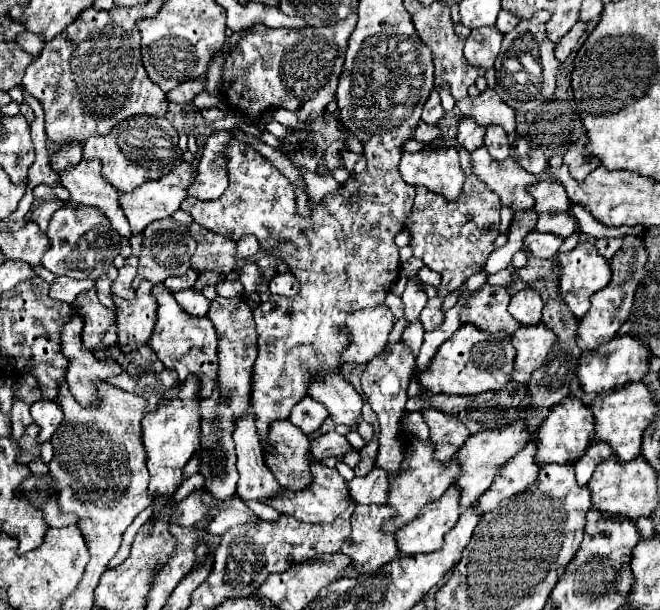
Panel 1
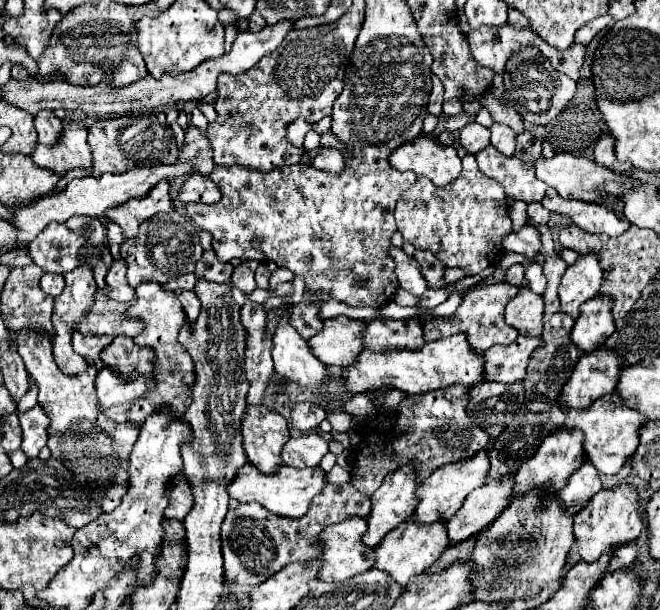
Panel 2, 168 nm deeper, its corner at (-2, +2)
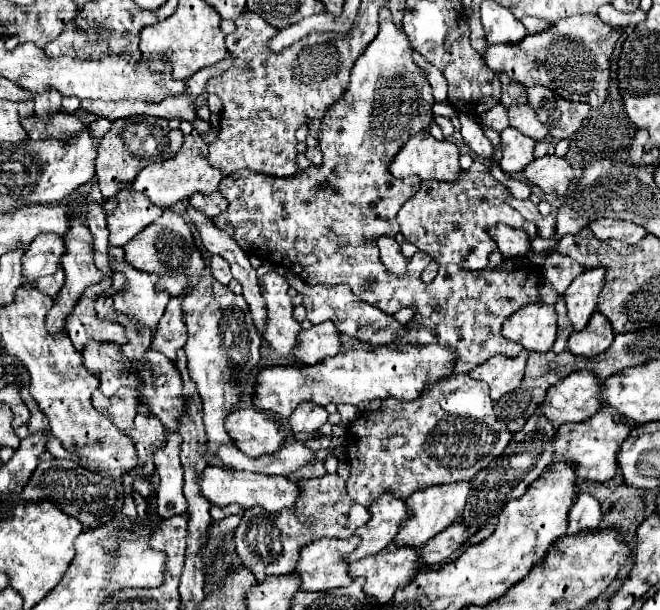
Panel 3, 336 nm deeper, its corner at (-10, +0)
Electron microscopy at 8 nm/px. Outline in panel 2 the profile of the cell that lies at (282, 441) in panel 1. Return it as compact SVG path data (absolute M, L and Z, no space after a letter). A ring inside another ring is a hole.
M248 405L242 417L242 447L254 467L262 473L274 471L288 437L288 423L280 413L264 405Z

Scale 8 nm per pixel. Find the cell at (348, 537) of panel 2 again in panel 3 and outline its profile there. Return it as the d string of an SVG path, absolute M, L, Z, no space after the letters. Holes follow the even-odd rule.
M358 535L348 539L318 539L304 545L300 551L296 573L302 579L300 591L332 591L348 587L354 579L350 577L348 557L360 543Z

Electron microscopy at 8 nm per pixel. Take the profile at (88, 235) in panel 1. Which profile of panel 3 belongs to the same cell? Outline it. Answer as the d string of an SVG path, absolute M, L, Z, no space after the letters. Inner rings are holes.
M38 235L38 239L30 243L30 251L24 251L22 255L22 275L28 281L36 281L42 275L54 275L64 253L66 245L62 235Z

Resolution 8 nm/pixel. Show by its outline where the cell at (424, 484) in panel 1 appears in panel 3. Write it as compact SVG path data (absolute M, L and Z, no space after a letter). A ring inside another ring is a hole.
M384 491L370 505L370 513L372 513L372 519L356 531L356 535L362 537L362 541L356 547L356 551L346 557L348 563L368 555L376 555L384 547L388 547L396 537L396 533L400 531L400 525L408 519L406 501L402 497L396 497L390 491Z

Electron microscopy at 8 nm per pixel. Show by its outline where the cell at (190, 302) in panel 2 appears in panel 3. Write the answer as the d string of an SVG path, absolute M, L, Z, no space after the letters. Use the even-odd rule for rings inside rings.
M170 297L170 303L158 323L158 331L152 339L152 349L166 353L170 361L176 361L176 351L186 343L186 325L182 311L182 297Z

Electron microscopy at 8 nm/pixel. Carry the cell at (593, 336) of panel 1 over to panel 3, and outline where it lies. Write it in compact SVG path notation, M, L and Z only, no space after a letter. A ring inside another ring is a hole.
M596 311L582 331L574 331L568 339L568 351L582 357L596 357L614 341L614 331L606 315Z

